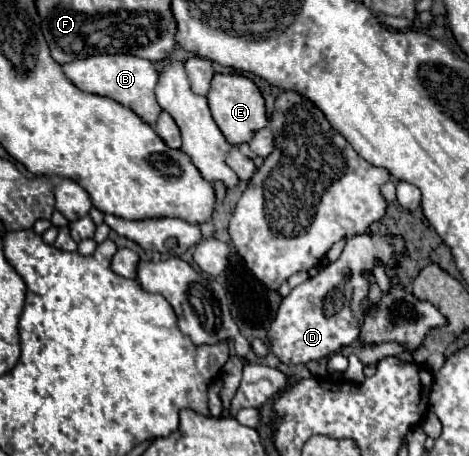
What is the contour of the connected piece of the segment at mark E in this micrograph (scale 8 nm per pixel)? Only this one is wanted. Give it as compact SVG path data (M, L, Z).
M214 74L212 86L210 86L210 92L206 98L208 98L210 110L214 112L214 122L218 124L224 138L234 146L242 144L242 142L250 142L254 132L258 132L260 128L264 128L268 124L264 98L262 98L258 86L242 74Z

